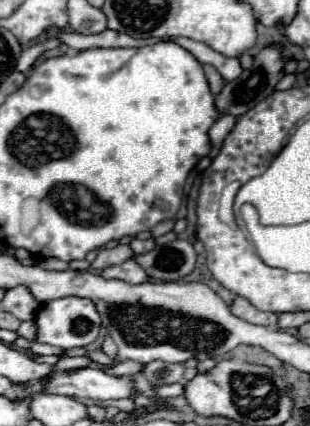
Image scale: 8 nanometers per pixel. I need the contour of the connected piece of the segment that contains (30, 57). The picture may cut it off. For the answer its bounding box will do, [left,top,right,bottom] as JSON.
[16,39,58,73]

